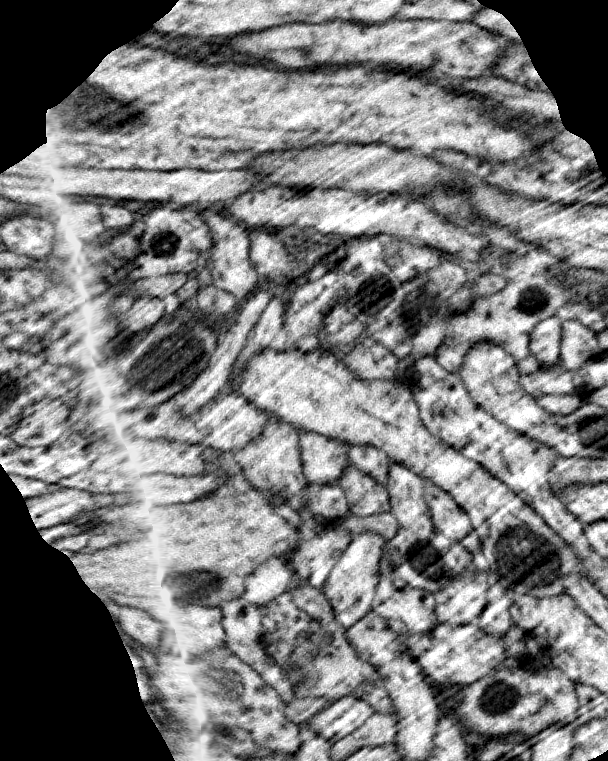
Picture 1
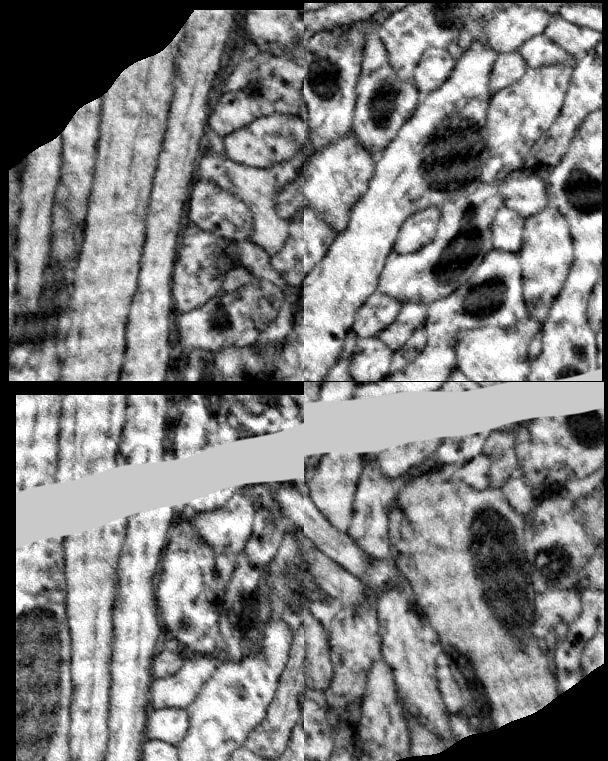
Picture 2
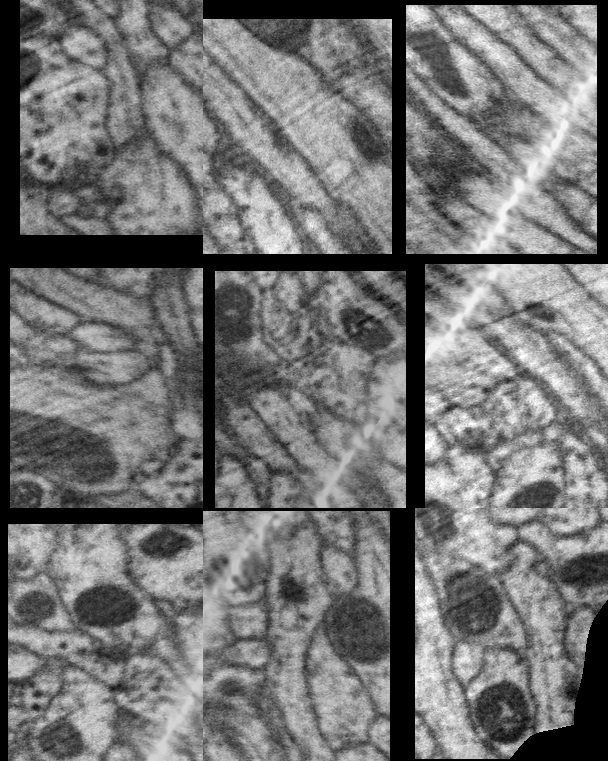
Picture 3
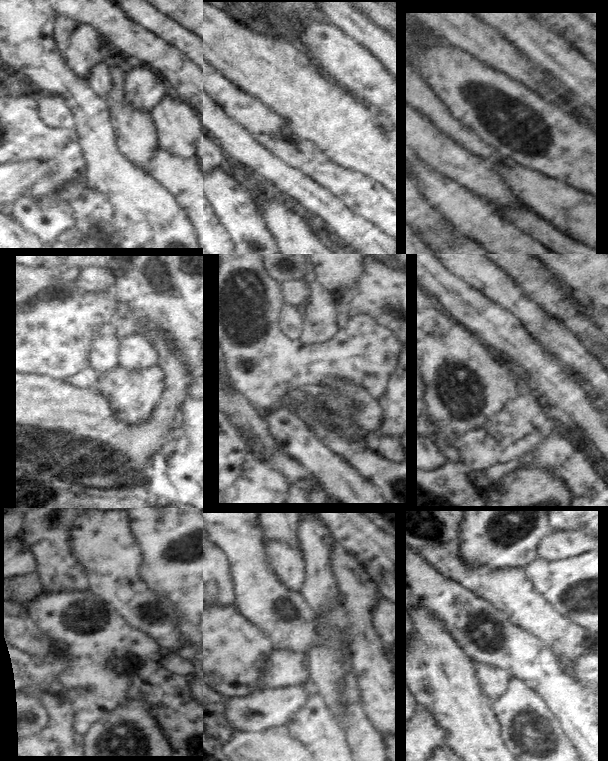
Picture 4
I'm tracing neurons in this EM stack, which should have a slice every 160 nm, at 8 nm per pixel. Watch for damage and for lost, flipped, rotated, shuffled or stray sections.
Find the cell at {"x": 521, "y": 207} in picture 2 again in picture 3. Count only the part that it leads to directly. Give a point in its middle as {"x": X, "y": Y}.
{"x": 254, "y": 653}

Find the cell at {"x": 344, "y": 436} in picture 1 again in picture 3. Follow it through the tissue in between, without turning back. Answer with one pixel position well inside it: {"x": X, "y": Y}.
{"x": 374, "y": 629}

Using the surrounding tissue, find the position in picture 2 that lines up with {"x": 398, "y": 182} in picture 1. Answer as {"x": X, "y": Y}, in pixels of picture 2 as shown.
{"x": 107, "y": 320}

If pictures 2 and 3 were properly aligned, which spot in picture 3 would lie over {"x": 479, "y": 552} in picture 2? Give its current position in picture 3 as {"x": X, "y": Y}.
{"x": 85, "y": 446}

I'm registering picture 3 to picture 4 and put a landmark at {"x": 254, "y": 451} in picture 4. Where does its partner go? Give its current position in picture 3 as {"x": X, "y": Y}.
{"x": 234, "y": 459}

